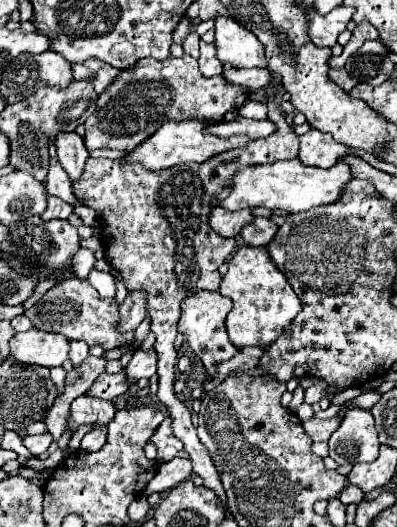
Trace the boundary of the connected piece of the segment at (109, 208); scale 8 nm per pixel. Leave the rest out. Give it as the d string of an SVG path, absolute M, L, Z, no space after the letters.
M277 87L273 93L273 99L267 103L269 105L269 119L277 125L277 131L265 139L255 139L253 143L249 143L249 147L221 153L221 155L217 155L217 157L213 157L201 165L199 163L187 163L187 165L177 165L177 167L163 169L163 171L149 171L149 169L141 169L139 165L119 165L117 161L111 161L111 159L89 157L85 163L85 173L83 173L81 181L77 181L77 185L73 185L75 197L81 200L83 205L97 211L97 221L101 227L99 241L105 249L107 263L113 269L121 271L123 281L125 281L129 291L137 291L137 289L147 291L147 313L151 315L151 329L157 335L155 351L159 355L159 371L157 371L159 391L157 391L157 397L167 407L169 417L173 417L173 433L185 445L185 451L189 453L189 457L193 461L193 471L203 479L203 485L207 489L213 489L217 493L217 497L221 497L221 505L225 505L225 511L227 511L227 503L225 503L225 491L223 491L219 473L217 473L215 465L211 463L207 449L197 439L189 409L175 397L175 391L173 391L175 365L177 365L177 351L175 351L173 343L175 343L175 335L177 335L181 301L193 293L199 293L199 291L217 291L219 283L221 283L219 265L237 247L235 239L223 239L221 235L213 233L213 229L209 227L209 213L213 209L213 201L215 199L223 201L229 195L229 189L233 187L233 173L237 173L237 169L245 169L245 165L265 165L265 163L273 163L279 159L295 159L297 157L297 133L289 129L287 121L281 117L281 111L279 111L281 99L285 93L287 91L283 87Z

